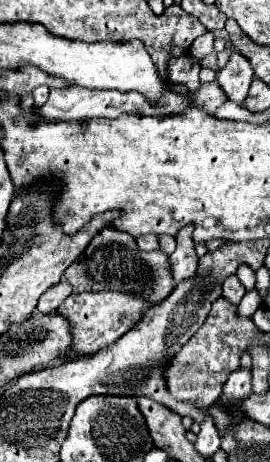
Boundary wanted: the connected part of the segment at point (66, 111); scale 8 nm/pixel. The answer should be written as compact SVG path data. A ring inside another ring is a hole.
M69 87L69 89L51 89L49 101L39 109L39 113L47 119L61 119L61 121L73 121L73 119L87 119L87 117L119 117L121 113L143 113L143 115L157 115L157 117L167 117L167 115L177 115L181 111L189 109L189 101L185 101L181 95L175 93L165 93L157 105L151 105L141 93L121 93L121 91L109 91L109 89L79 89L79 87Z

